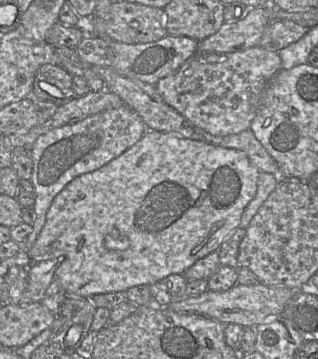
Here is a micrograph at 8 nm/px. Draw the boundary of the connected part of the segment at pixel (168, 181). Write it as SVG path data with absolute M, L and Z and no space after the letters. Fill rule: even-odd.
M147 130L136 144L120 156L98 170L74 178L56 195L46 214L45 225L35 243L29 248L28 255L33 260L50 260L64 257L64 260L56 269L55 279L59 281L70 296L84 298L91 298L96 294L126 292L131 287L149 286L172 274L183 275L196 261L210 253L216 252L224 240L239 228L245 208L256 196L259 175L260 170L253 165L243 151L187 139L181 135ZM106 235L111 235L115 238L126 237L129 241L129 247L121 251L108 250L104 245Z

